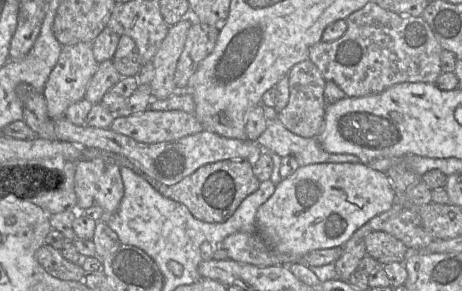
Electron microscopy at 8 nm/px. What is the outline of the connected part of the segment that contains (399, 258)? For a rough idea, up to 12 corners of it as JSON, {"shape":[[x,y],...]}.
{"shape":[[374,231],[366,253],[380,265],[403,262],[408,248],[394,236]]}

